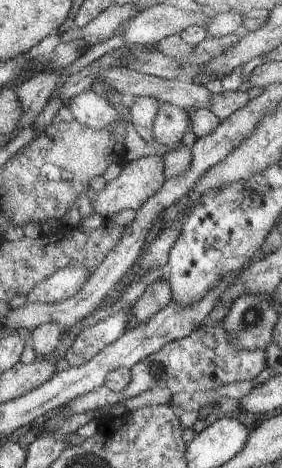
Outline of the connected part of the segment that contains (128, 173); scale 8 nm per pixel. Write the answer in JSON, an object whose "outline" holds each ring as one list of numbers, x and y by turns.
{"outline":[[160,154,126,162,123,165,120,175,118,175,116,179,111,179,102,191,96,191,96,201,91,203,94,209,93,213,100,213,106,220,109,219,111,215,123,209,134,210,136,212,137,209,140,209,140,207,142,207,166,181,163,169,164,158]]}

